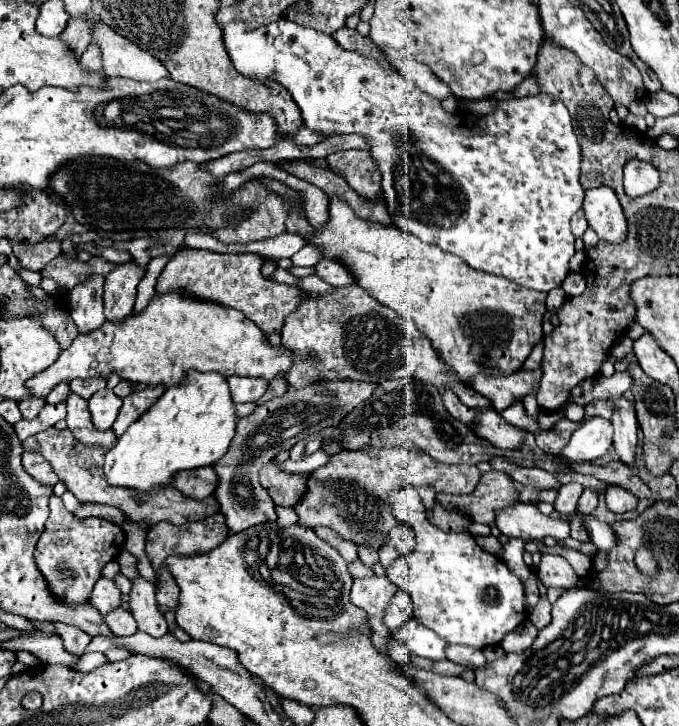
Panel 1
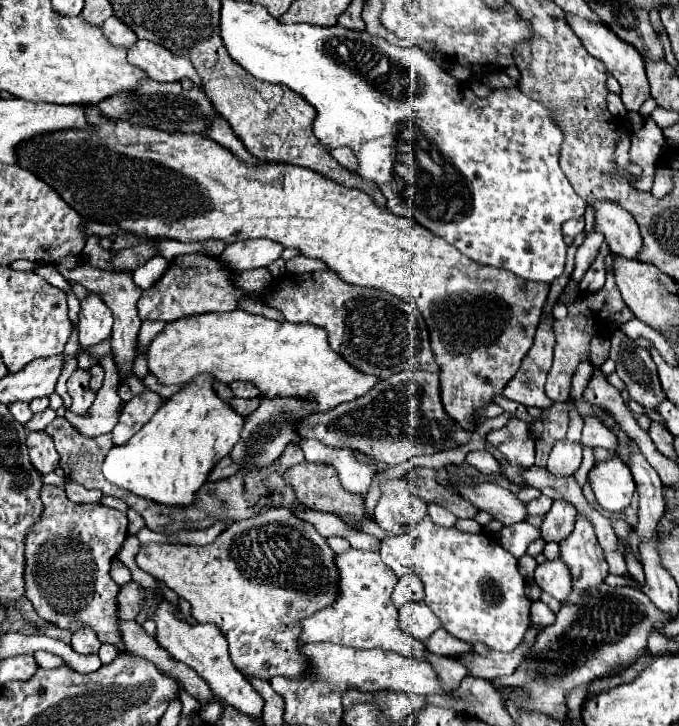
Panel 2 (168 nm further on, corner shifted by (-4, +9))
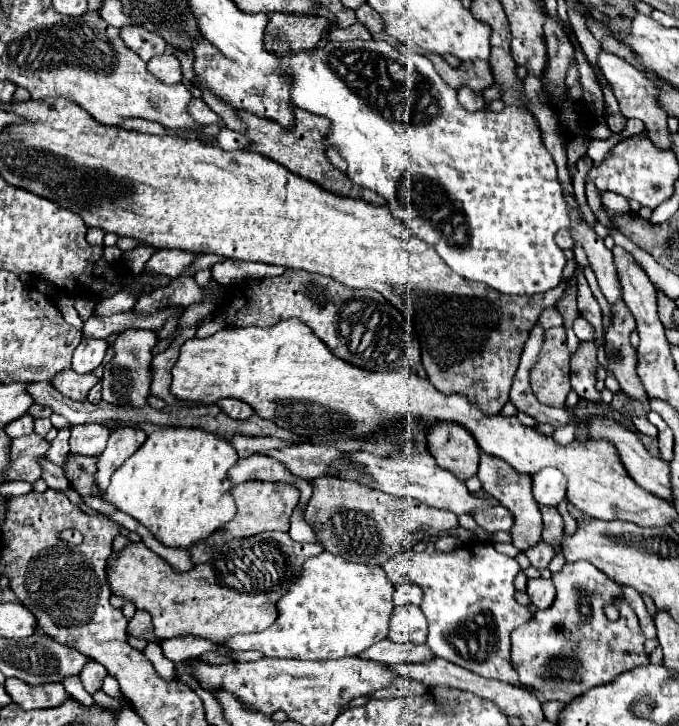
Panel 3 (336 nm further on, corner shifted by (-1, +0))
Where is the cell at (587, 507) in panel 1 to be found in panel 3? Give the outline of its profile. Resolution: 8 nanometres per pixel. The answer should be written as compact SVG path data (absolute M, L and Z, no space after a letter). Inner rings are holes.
M574 561L574 563L566 563L566 565L564 565L564 567L562 567L562 569L560 569L560 571L558 571L558 573L552 573L552 581L554 581L554 585L556 585L556 601L554 601L554 603L552 603L552 607L550 607L550 609L544 609L544 611L536 611L536 613L534 613L534 619L532 619L532 621L528 621L528 623L524 623L524 625L522 625L522 627L518 627L518 629L516 629L516 631L514 631L514 633L512 633L512 667L514 667L514 669L516 669L516 671L518 671L518 681L520 681L520 683L522 683L522 685L528 685L528 687L534 687L534 689L538 689L538 691L542 691L542 693L544 693L544 697L546 697L546 699L550 699L550 701L552 701L552 699L558 699L558 701L570 701L570 699L574 699L574 697L578 697L578 695L582 695L582 693L586 693L586 691L588 691L588 689L592 689L592 687L596 687L596 685L602 685L602 683L610 683L610 681L614 681L614 679L616 679L616 677L618 677L618 675L620 675L620 673L624 673L624 671L630 671L630 669L634 669L634 667L638 667L638 665L646 665L646 663L650 663L650 661L648 661L648 657L646 657L646 653L644 653L644 637L642 637L642 631L640 631L640 625L638 625L638 617L636 617L636 615L634 615L634 611L632 611L632 609L630 609L630 605L628 605L628 603L624 603L624 599L622 599L622 593L620 593L620 587L618 587L618 585L616 585L616 583L614 583L614 581L612 581L612 579L610 579L610 577L606 577L606 575L604 575L604 573L602 573L602 571L598 571L598 569L596 569L596 567L594 567L594 565L592 565L592 563L588 563L588 561ZM614 597L620 597L620 599L622 599L622 605L620 605L620 609L618 609L618 611L620 611L620 619L618 619L618 621L608 621L608 619L606 619L606 615L604 615L604 605L606 605L606 603L612 603L612 599L614 599ZM560 659L564 659L564 665L568 665L568 669L564 669L564 677L560 677L560 667L558 667L558 663L560 663Z

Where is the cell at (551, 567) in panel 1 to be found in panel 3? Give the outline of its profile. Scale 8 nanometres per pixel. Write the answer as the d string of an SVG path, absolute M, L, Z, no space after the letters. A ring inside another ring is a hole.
M528 579L528 589L526 589L530 601L538 607L538 609L548 609L554 599L556 599L556 587L550 579Z

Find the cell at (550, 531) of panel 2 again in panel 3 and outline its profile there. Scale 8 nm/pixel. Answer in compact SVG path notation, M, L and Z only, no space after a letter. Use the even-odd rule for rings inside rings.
M540 541L540 543L536 543L534 547L526 549L524 553L526 553L526 557L530 559L532 567L536 567L536 569L546 569L548 563L552 561L552 557L554 557L556 551L554 551L554 547L552 547L550 543Z

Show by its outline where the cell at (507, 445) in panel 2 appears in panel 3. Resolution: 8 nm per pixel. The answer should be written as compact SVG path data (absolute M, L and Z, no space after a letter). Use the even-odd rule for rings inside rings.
M480 453L478 477L482 481L482 489L488 495L492 495L494 499L498 499L500 505L504 505L514 515L516 523L510 531L512 543L520 551L526 551L528 547L536 545L540 541L540 535L542 535L542 515L540 515L540 509L538 509L538 503L534 503L534 497L532 497L532 477L514 473L512 467L506 465L502 459L494 459L492 455L486 455L486 453Z

